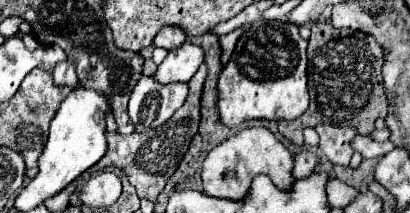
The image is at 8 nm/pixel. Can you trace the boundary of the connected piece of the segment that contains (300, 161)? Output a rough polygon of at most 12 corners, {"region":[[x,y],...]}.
{"region":[[309,150],[295,154],[293,178],[313,172],[319,158]]}

